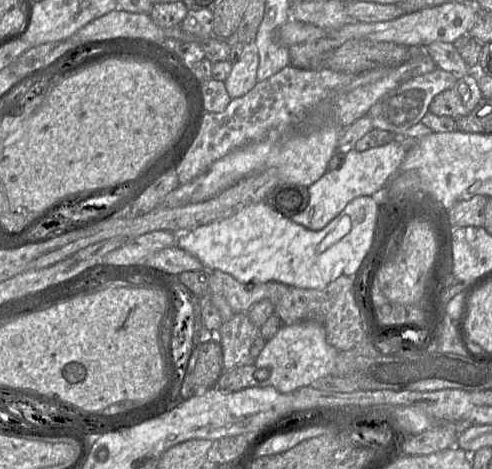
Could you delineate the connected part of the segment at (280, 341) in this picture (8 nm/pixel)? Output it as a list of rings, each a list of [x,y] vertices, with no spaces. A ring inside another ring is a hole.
[[[304,321],[284,325],[271,340],[267,341],[254,361],[257,369],[268,369],[270,372],[269,377],[261,381],[258,387],[273,387],[280,393],[290,393],[312,385],[332,374],[338,353],[339,351],[328,343],[325,328],[320,322]]]

